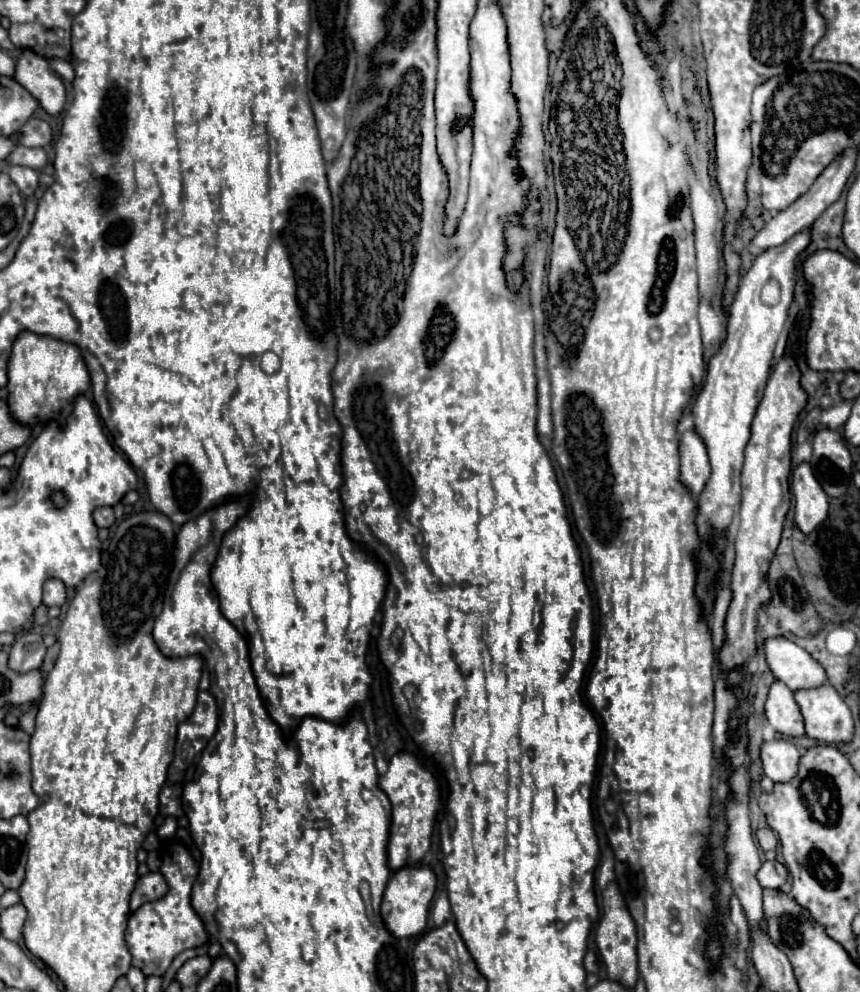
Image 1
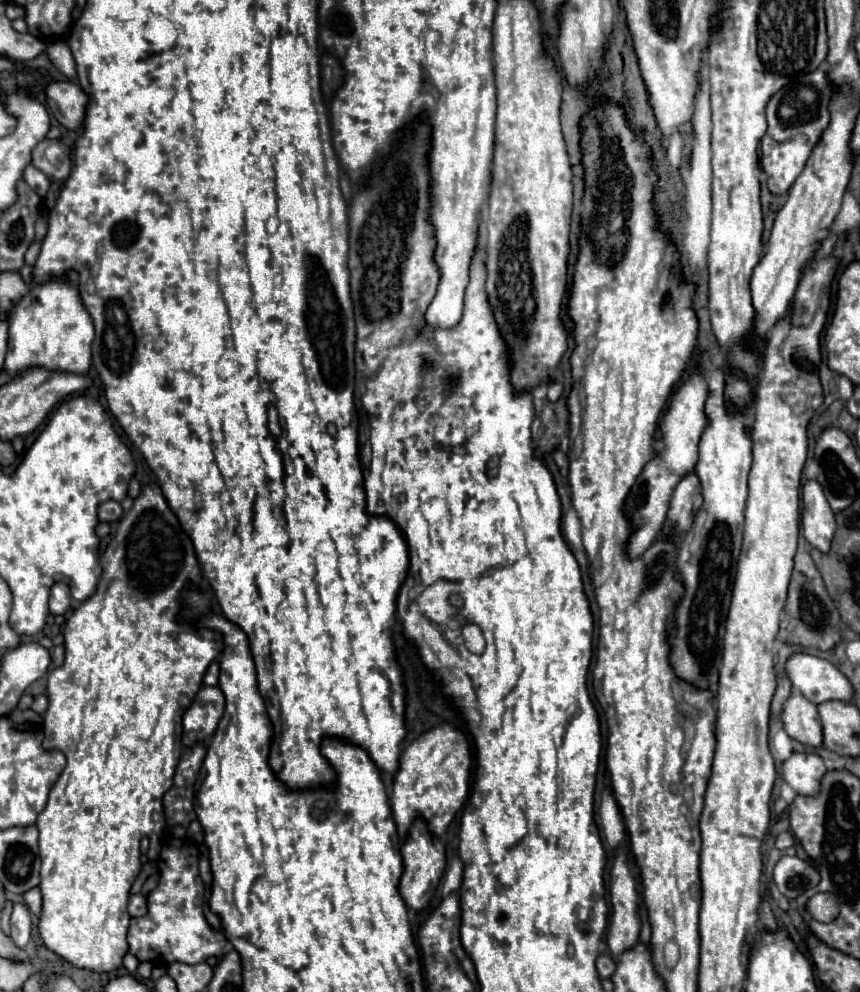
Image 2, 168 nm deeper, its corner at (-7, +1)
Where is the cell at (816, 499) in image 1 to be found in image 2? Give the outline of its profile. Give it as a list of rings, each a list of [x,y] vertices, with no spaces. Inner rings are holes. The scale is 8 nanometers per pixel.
[[[807,480],[803,484],[801,524],[807,542],[817,550],[827,552],[829,542],[835,534],[835,514],[817,480]]]

